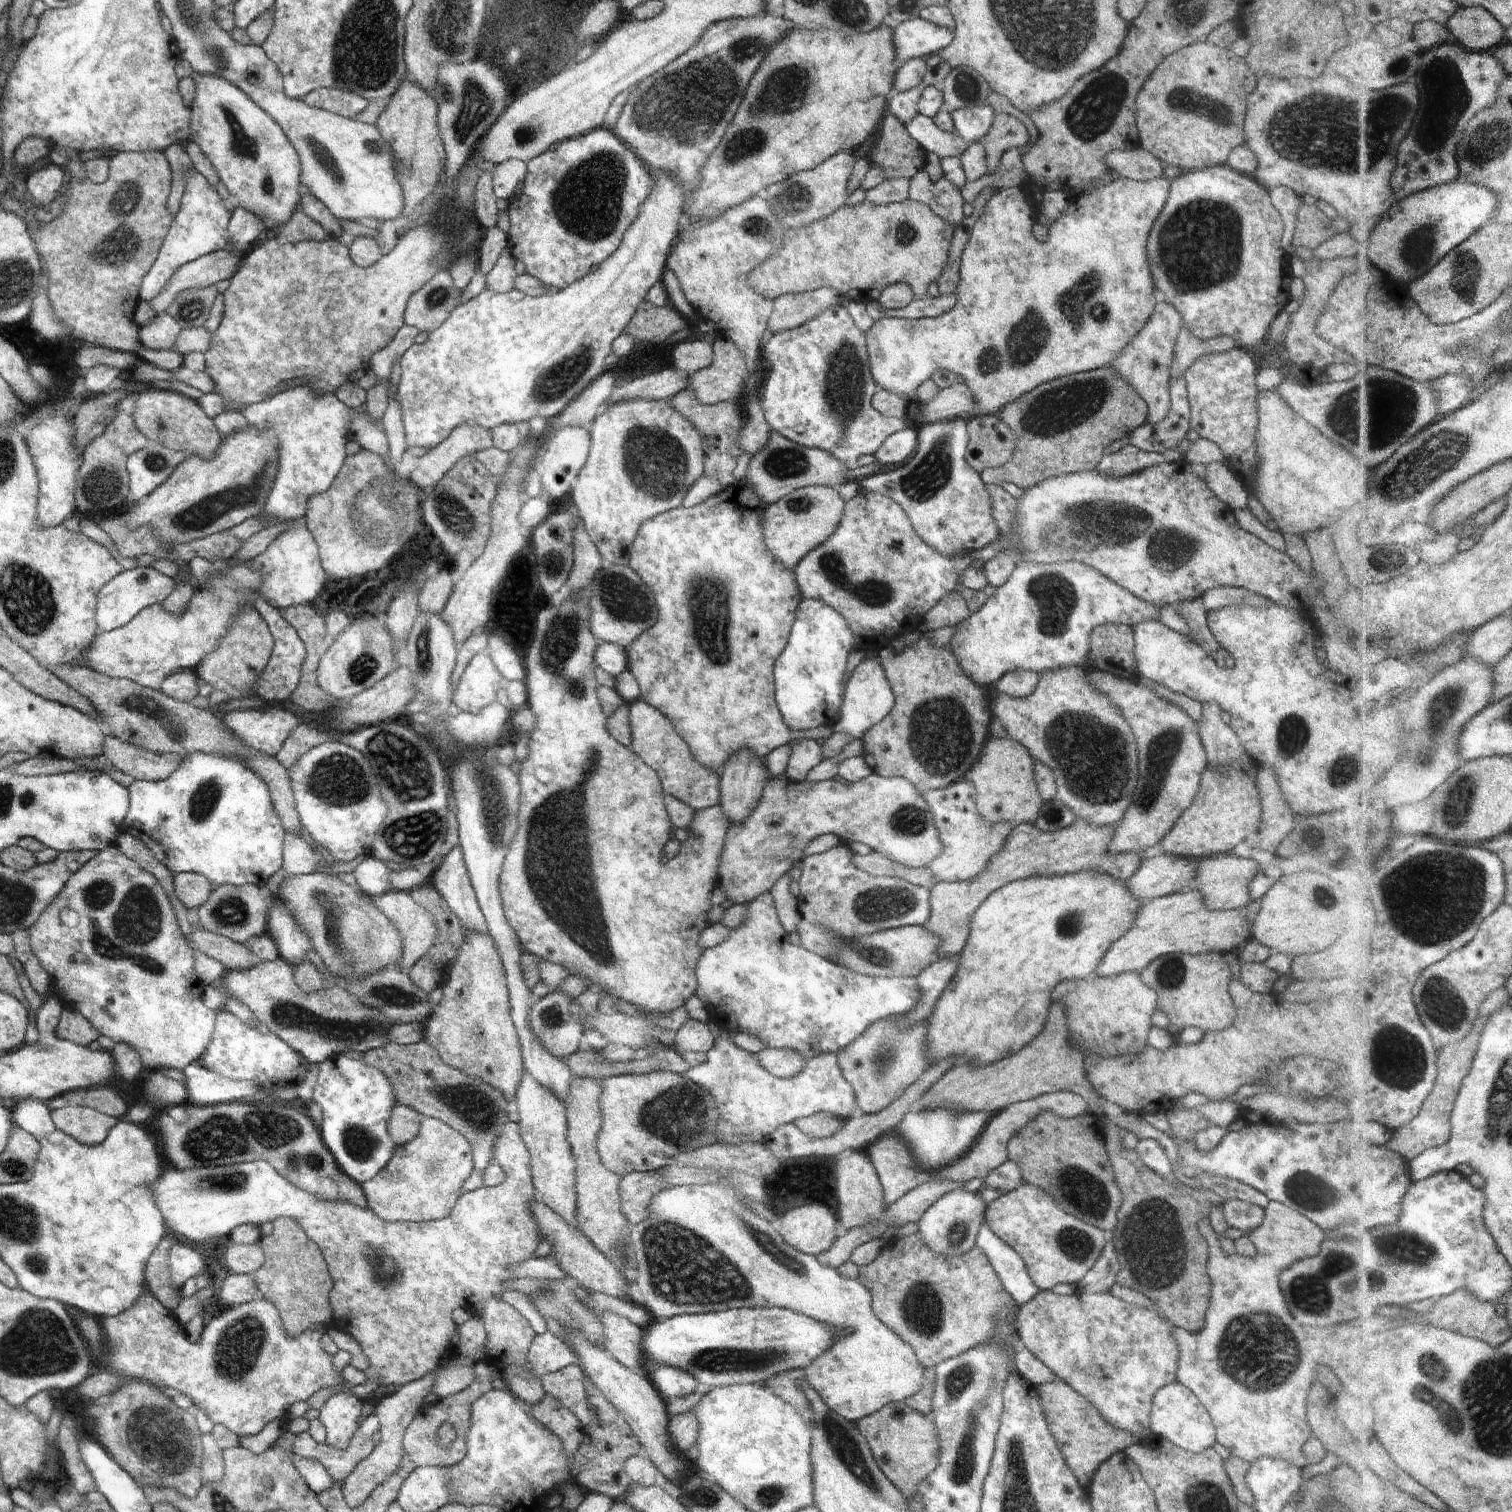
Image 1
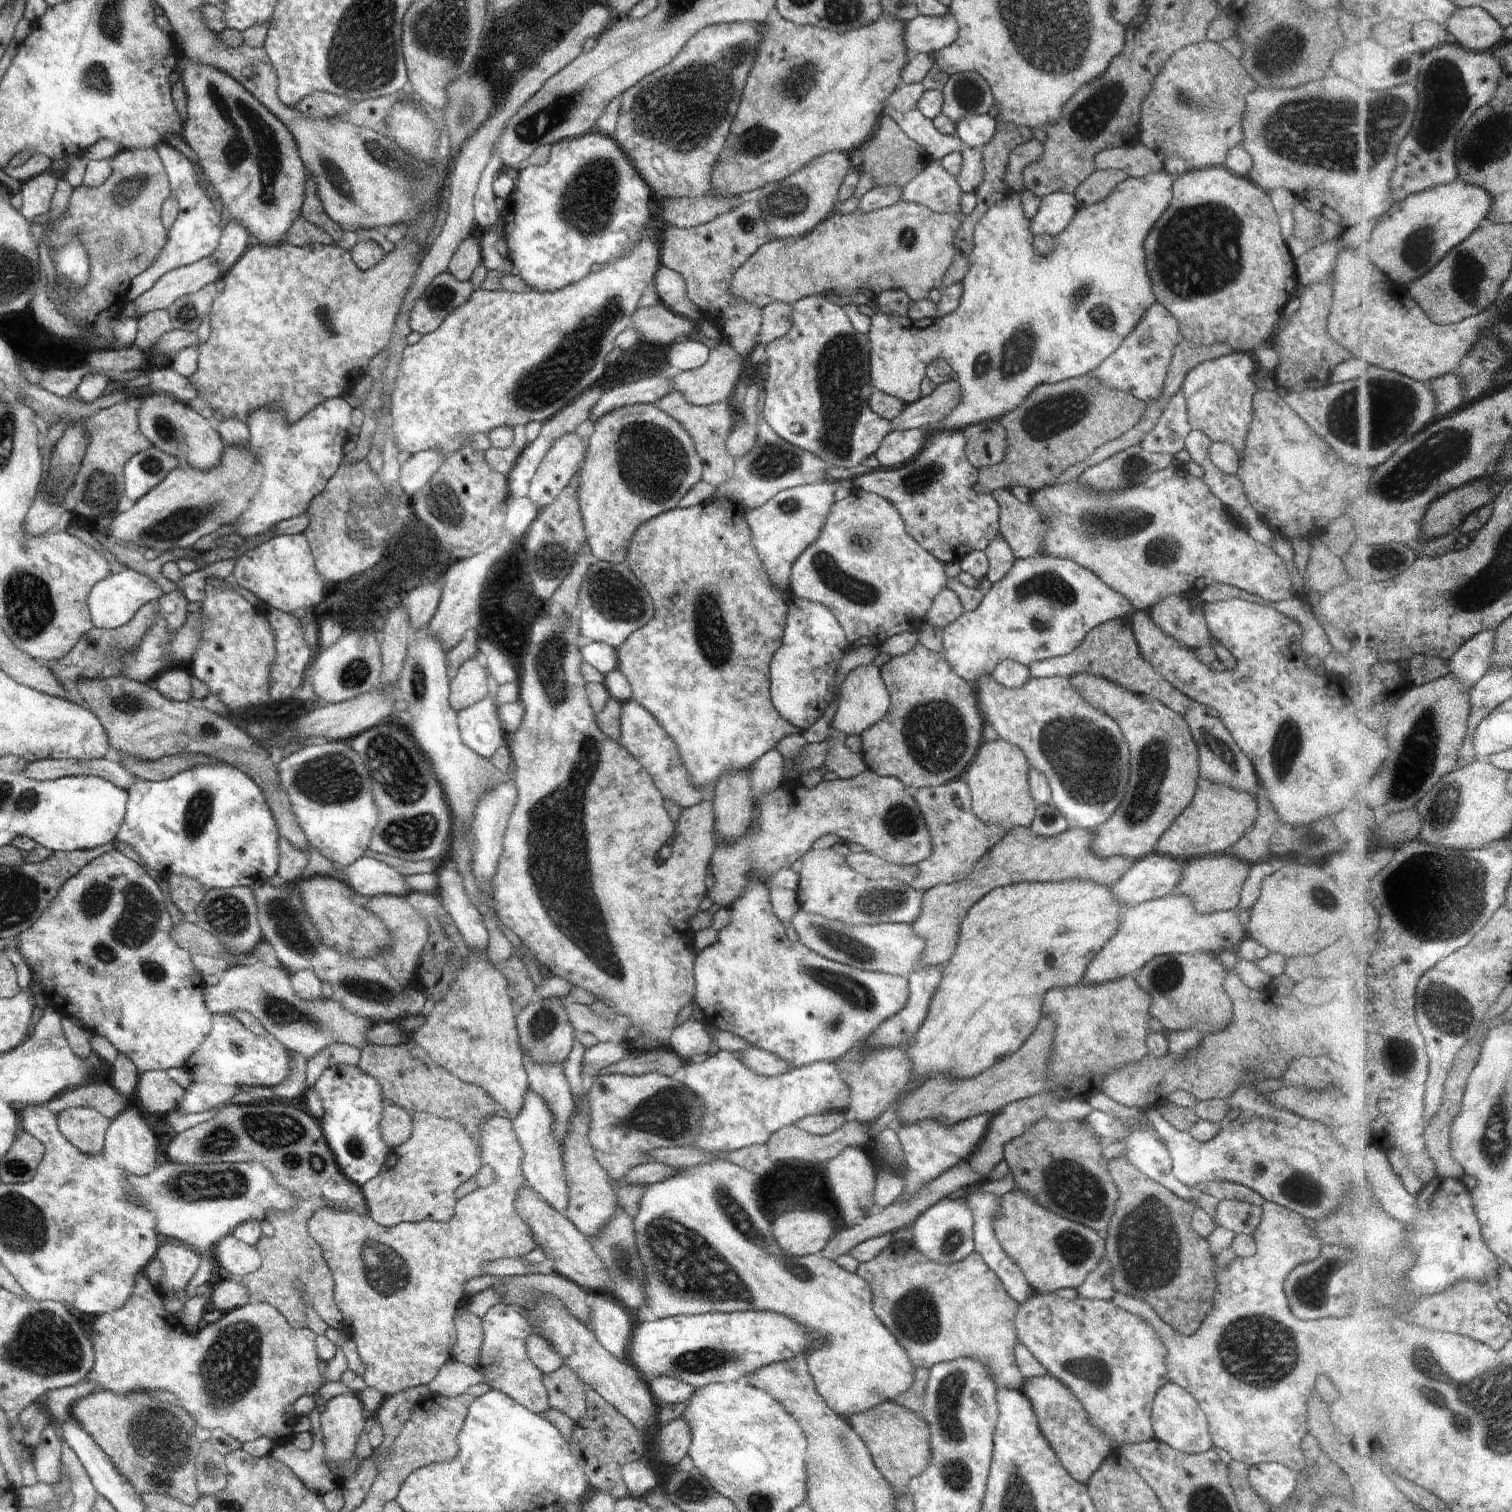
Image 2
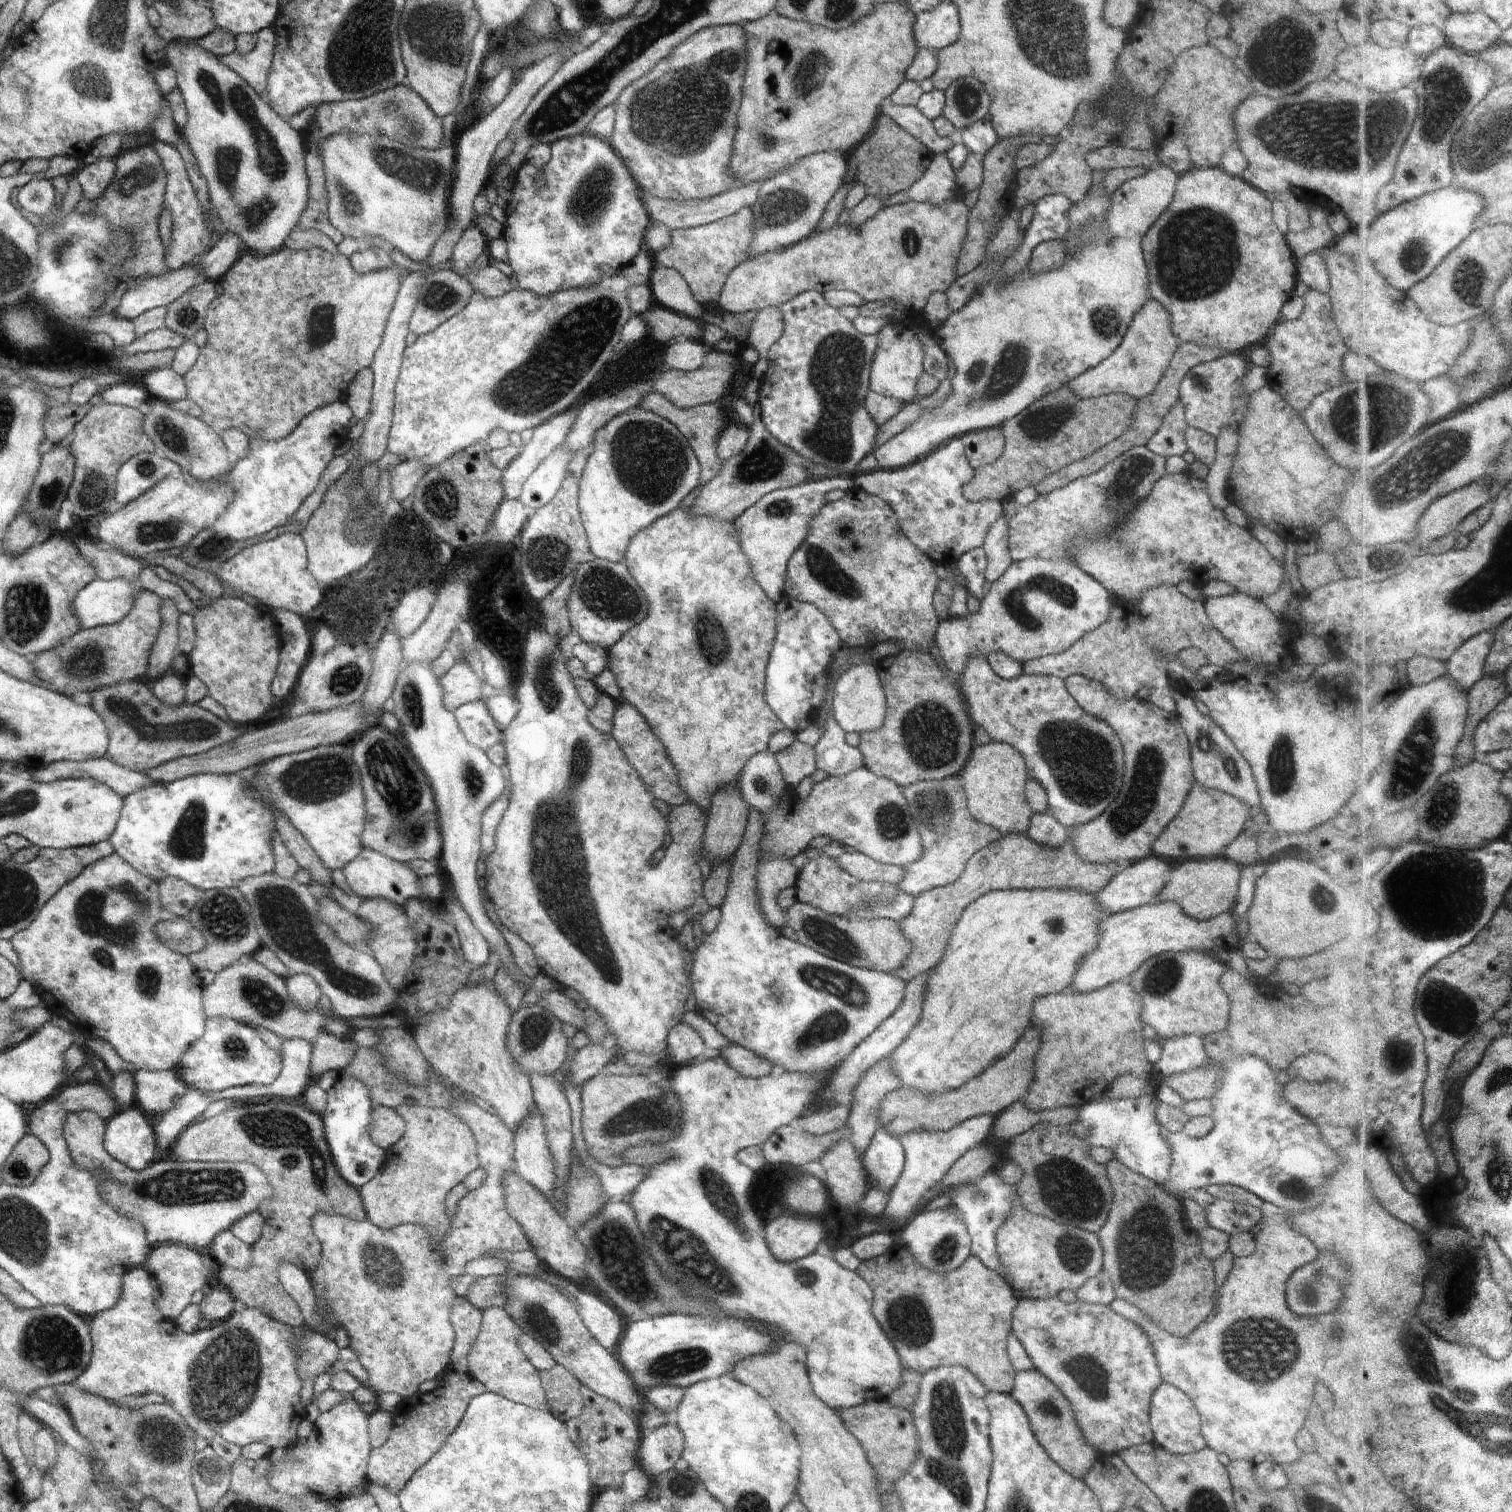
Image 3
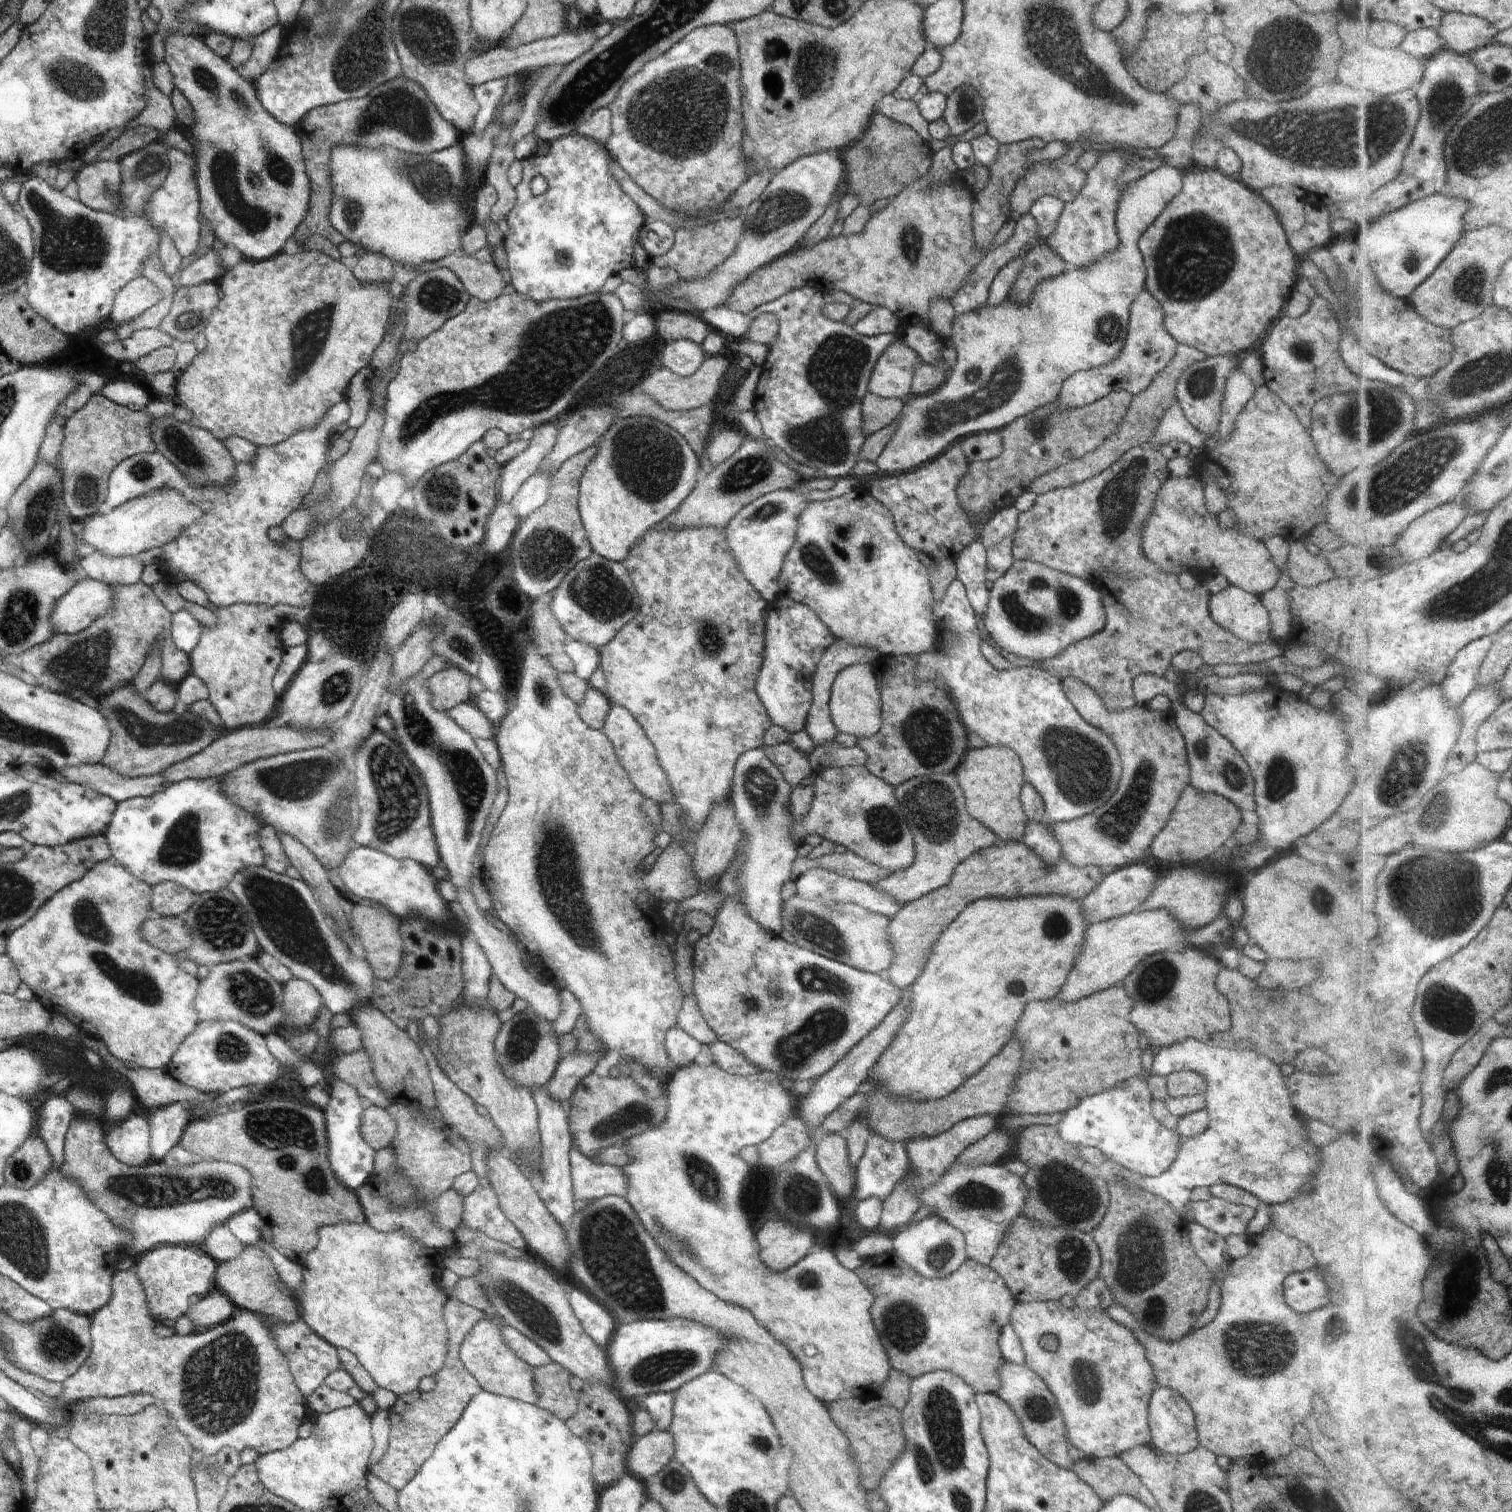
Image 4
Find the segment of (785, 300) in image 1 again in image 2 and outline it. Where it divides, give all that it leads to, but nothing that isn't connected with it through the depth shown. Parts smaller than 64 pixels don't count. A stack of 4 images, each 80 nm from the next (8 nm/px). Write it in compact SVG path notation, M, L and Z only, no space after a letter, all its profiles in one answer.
M773 302L763 307L763 321L758 342L768 344L792 328L793 308L790 303Z

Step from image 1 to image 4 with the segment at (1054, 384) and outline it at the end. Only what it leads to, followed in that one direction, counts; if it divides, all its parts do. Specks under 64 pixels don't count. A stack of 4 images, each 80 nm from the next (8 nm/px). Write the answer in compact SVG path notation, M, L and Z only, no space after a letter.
M1114 391L1096 402L1083 407L1057 407L1048 403L1032 410L999 430L1003 451L1000 456L989 461L969 463L968 472L960 479L956 494L962 508L973 518L973 525L982 530L984 524L1000 509L1011 507L1019 494L1028 490L1029 484L1040 478L1042 474L1056 470L1056 467L1070 461L1082 458L1095 451L1110 435L1117 431L1117 427L1127 415L1129 404L1133 396L1126 391Z

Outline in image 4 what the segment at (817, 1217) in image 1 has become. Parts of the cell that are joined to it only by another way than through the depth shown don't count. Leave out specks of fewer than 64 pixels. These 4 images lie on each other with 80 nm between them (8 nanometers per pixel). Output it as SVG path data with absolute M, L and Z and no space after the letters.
M782 1220L767 1221L755 1234L759 1255L764 1266L780 1272L796 1264L816 1247L815 1233L810 1229L799 1229Z

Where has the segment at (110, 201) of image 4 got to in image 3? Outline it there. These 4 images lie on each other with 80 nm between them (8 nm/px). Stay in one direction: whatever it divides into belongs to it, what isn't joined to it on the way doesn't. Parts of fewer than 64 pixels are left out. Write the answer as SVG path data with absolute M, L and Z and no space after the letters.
M102 158L92 164L83 164L75 177L80 183L84 198L88 201L98 198L114 178L115 170L115 162L110 158Z

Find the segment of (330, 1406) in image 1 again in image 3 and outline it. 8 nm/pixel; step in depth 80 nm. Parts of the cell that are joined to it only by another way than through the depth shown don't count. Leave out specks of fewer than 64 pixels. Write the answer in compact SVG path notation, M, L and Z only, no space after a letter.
M352 1396L335 1404L330 1410L319 1415L313 1424L313 1430L308 1436L308 1440L303 1445L296 1443L294 1450L290 1451L295 1460L291 1463L274 1463L270 1454L267 1459L271 1462L268 1471L268 1480L274 1490L292 1495L299 1499L311 1500L316 1497L321 1501L329 1502L329 1498L345 1499L350 1497L351 1490L365 1480L367 1476L367 1466L371 1454L371 1444L369 1443L369 1415L360 1409L360 1404Z

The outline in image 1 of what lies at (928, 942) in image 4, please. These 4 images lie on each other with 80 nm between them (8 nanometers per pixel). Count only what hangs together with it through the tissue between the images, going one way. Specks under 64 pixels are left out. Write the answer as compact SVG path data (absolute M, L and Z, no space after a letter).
M1077 819L1070 826L1044 832L1035 824L1022 823L1013 828L1004 846L974 878L947 883L940 881L930 891L931 915L923 926L939 936L939 958L958 956L967 943L974 911L994 892L1016 879L1051 877L1081 870L1095 870L1112 878L1128 880L1140 866L1142 854L1137 852L1115 853L1109 849L1114 836L1111 825L1096 826Z

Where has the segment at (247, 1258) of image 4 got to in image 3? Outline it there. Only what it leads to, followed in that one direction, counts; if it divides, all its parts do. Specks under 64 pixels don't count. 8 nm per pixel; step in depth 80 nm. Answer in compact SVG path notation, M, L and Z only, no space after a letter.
M275 1098L272 1102L261 1104L260 1106L242 1102L228 1107L222 1111L222 1114L218 1114L218 1116L206 1120L206 1122L188 1125L173 1142L170 1151L173 1151L180 1161L202 1161L206 1163L216 1161L252 1162L254 1166L260 1164L258 1168L262 1168L266 1172L266 1178L268 1178L273 1190L273 1197L264 1201L257 1211L264 1217L266 1223L277 1229L275 1237L267 1240L261 1236L251 1246L253 1261L248 1270L239 1271L230 1267L217 1266L218 1278L232 1292L233 1296L242 1300L246 1306L260 1307L272 1318L282 1321L288 1326L298 1329L304 1328L305 1320L296 1301L283 1290L283 1286L279 1281L279 1262L288 1261L302 1269L307 1275L317 1268L321 1257L321 1242L317 1239L311 1222L318 1213L342 1215L357 1221L367 1218L359 1189L348 1184L333 1163L331 1152L326 1142L321 1115L317 1115L313 1111L310 1112L310 1110L298 1106L298 1104L289 1099Z

